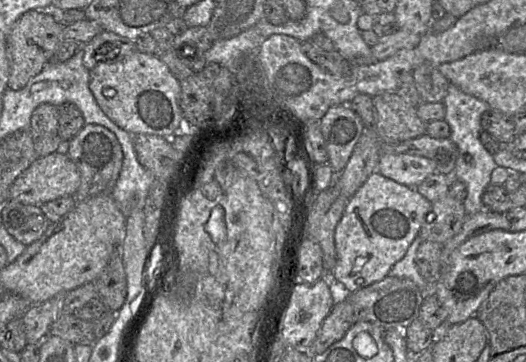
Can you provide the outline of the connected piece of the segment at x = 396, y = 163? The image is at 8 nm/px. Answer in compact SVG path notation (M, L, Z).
M381 154L376 170L399 184L415 188L436 172L436 164L433 160L418 155Z

